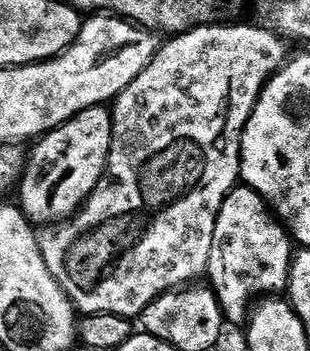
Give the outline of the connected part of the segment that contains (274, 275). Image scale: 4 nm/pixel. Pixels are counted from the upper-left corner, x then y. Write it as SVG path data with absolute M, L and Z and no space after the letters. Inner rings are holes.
M234 187L217 214L207 268L207 280L213 286L212 294L222 316L228 322L230 319L233 323L244 324L251 311L249 299L284 292L294 254L294 240L265 198L250 187Z

